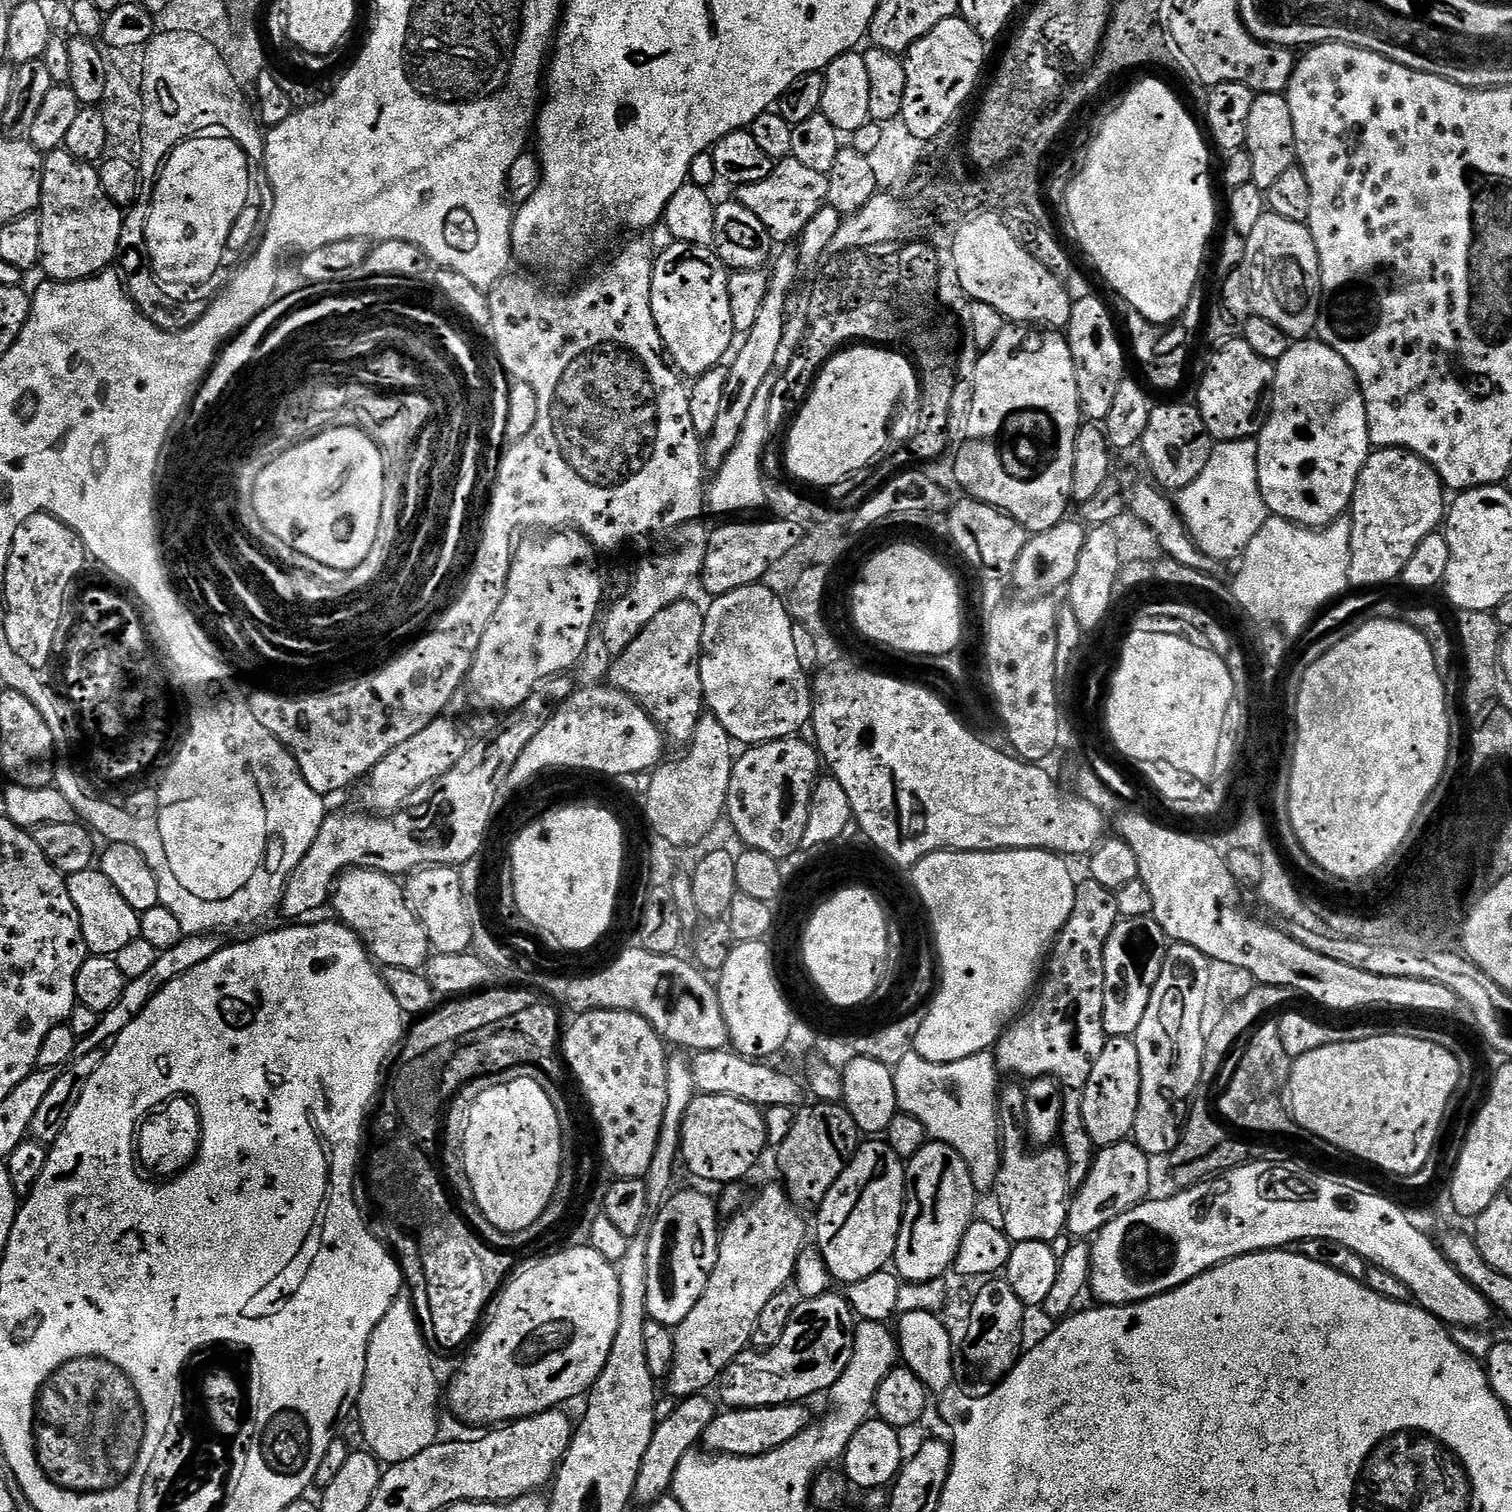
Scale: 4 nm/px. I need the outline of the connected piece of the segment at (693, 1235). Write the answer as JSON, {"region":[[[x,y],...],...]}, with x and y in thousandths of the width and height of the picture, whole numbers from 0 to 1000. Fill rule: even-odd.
{"region":[[[450,788],[442,790],[438,799],[430,810],[430,821],[427,827],[427,866],[429,872],[446,879],[459,866],[475,832],[478,814],[474,808],[474,796],[466,788]]]}

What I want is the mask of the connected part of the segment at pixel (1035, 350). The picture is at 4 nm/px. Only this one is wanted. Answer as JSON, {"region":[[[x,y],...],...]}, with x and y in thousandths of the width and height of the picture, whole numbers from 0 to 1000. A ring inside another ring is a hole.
{"region":[[[665,216],[663,221],[651,233],[647,233],[648,239],[646,241],[646,247],[643,249],[643,271],[640,272],[640,289],[635,296],[635,300],[631,302],[633,319],[636,323],[642,330],[649,331],[655,335],[661,336],[667,341],[669,341],[679,349],[681,353],[691,352],[694,348],[700,347],[704,343],[704,339],[709,331],[709,317],[710,316],[710,290],[713,287],[716,276],[714,274],[714,267],[713,266],[713,250],[710,250],[710,237],[708,234],[708,229],[706,224],[700,219],[688,218],[685,216]]]}

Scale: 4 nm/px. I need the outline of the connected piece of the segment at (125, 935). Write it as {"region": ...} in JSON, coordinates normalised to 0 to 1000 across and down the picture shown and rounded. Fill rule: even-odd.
{"region":[[[60,573],[47,577],[44,583],[46,594],[52,602],[56,622],[60,632],[75,634],[78,628],[81,628],[85,624],[93,621],[93,604],[84,598],[83,594],[81,594],[78,589],[75,589],[75,585],[73,584],[73,581],[70,581],[70,578]]]}

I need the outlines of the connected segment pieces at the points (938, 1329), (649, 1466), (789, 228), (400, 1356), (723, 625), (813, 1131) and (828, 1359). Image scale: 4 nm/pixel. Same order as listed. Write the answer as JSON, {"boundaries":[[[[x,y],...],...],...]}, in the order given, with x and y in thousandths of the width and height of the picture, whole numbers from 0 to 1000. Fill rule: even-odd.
{"boundaries":[[[[602,867],[595,870],[593,879],[593,894],[597,903],[607,909],[612,918],[617,923],[618,929],[625,940],[630,941],[631,937],[627,933],[627,928],[635,931],[642,927],[642,923],[632,914],[631,906],[631,889],[630,884],[620,868]]],[[[468,923],[453,923],[448,928],[446,935],[440,938],[440,940],[435,942],[433,951],[430,951],[430,957],[425,964],[425,970],[422,970],[422,978],[418,986],[419,993],[428,996],[435,993],[444,986],[444,978],[455,960],[458,960],[465,953],[467,943],[475,936],[475,931],[468,927]]],[[[525,105],[517,106],[504,120],[490,122],[486,125],[485,132],[493,139],[501,144],[501,147],[507,149],[507,155],[514,162],[521,163],[528,159],[530,152],[538,145],[538,142],[548,134],[548,114],[536,112],[531,107]]],[[[265,856],[262,858],[255,872],[250,874],[242,893],[242,909],[237,927],[238,931],[238,947],[241,949],[243,960],[255,969],[265,968],[274,962],[279,962],[285,955],[289,954],[288,946],[291,944],[291,934],[288,931],[292,929],[292,915],[288,913],[288,905],[286,903],[286,895],[281,886],[272,859]]],[[[507,386],[491,388],[479,394],[474,394],[466,405],[466,416],[463,428],[463,445],[468,470],[474,474],[485,490],[497,493],[510,489],[520,489],[527,486],[528,481],[534,482],[537,475],[536,447],[528,438],[525,430],[525,412],[521,399],[507,389]]],[[[540,729],[538,731],[538,733],[532,731],[526,735],[526,741],[522,745],[520,755],[513,760],[517,785],[522,794],[530,800],[539,800],[544,795],[570,754],[569,745],[562,739],[558,729]]],[[[546,856],[542,858],[530,859],[526,863],[525,869],[522,869],[522,877],[520,877],[520,882],[517,882],[517,888],[511,892],[505,893],[493,893],[485,898],[485,901],[475,913],[476,923],[479,925],[478,931],[503,931],[504,930],[515,930],[534,927],[534,923],[539,921],[547,921],[557,911],[557,906],[562,903],[562,896],[565,890],[567,871],[558,856]]]]}

